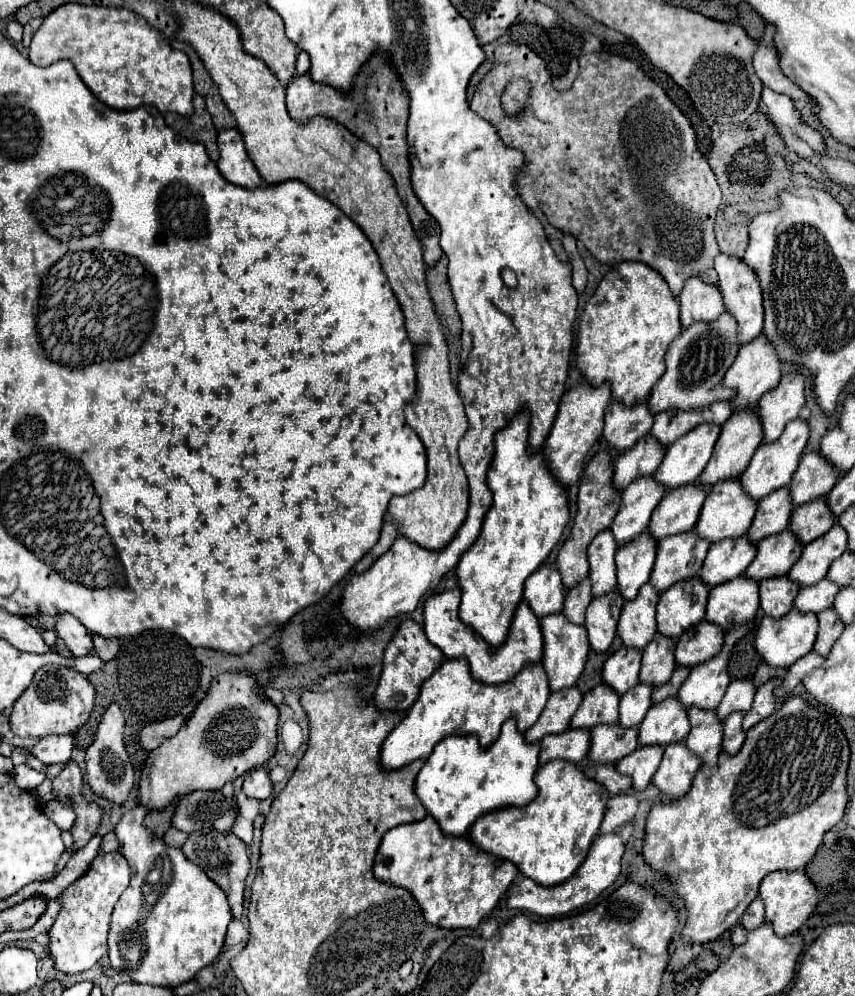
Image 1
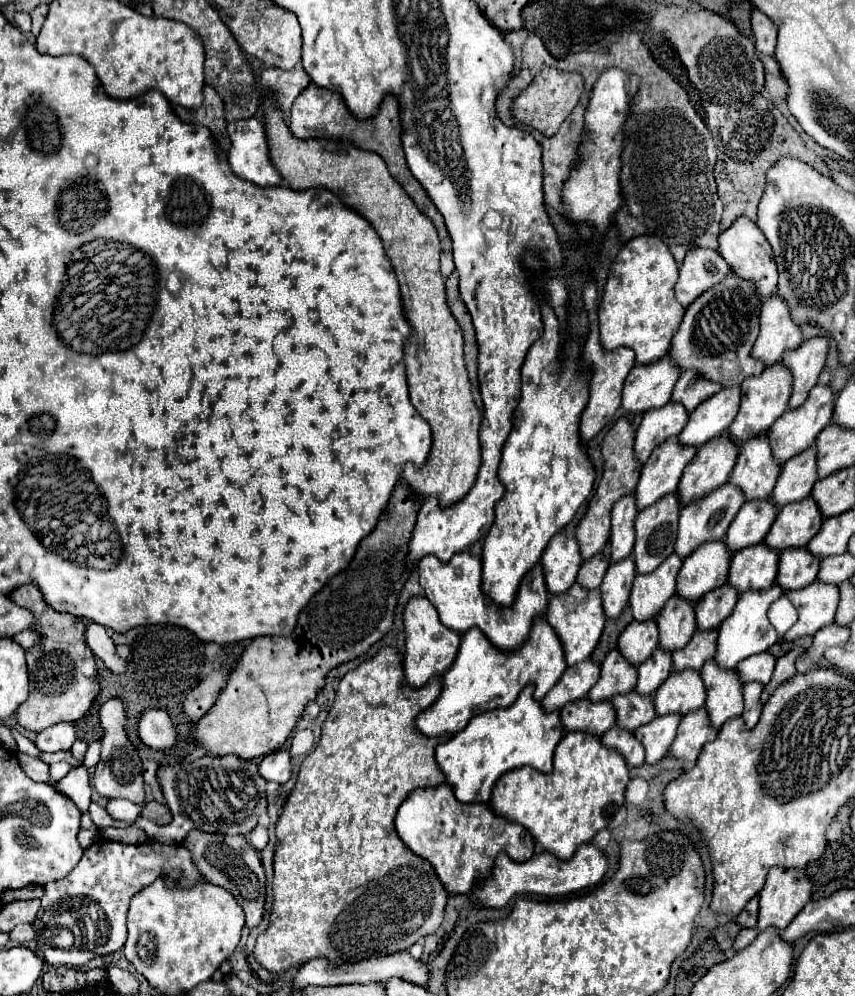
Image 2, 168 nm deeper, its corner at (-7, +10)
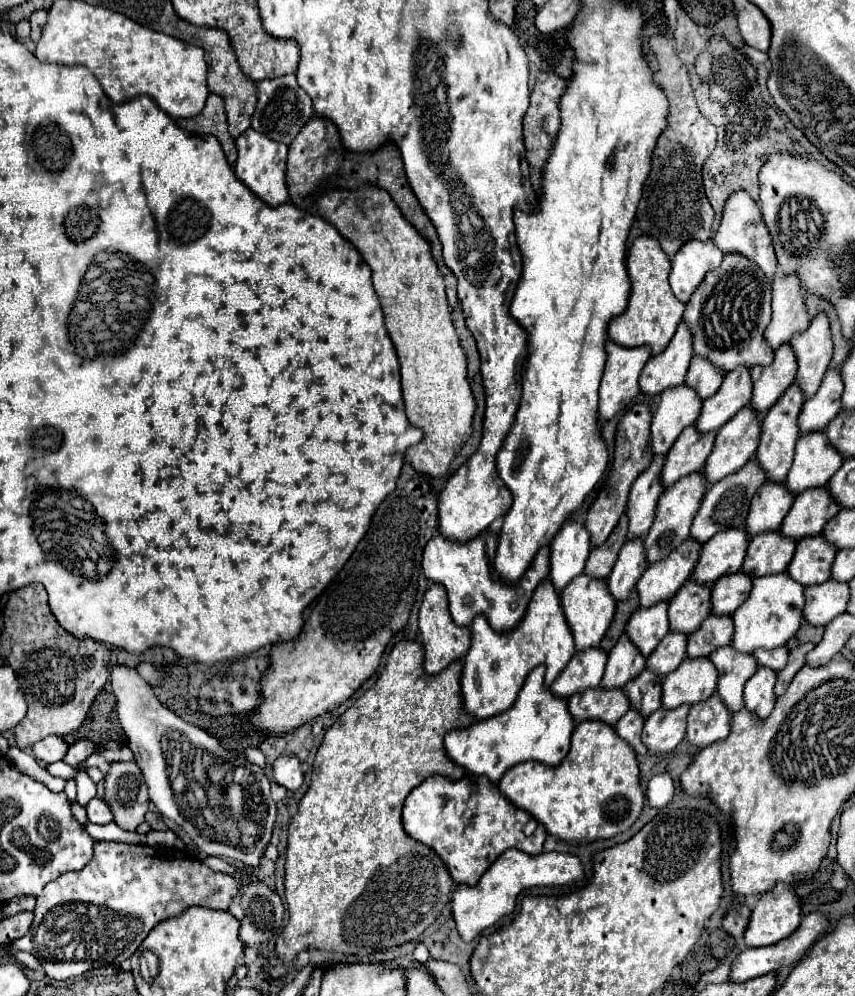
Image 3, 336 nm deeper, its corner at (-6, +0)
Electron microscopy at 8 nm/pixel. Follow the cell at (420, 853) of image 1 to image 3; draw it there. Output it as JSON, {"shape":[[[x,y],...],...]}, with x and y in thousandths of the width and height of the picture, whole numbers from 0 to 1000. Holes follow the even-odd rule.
{"shape":[[[499,780],[478,796],[471,810],[474,834],[513,856],[532,887],[546,889],[556,889],[572,868],[598,850],[621,858],[635,854],[640,832],[630,828],[623,840],[614,840],[612,828],[616,824],[619,816],[593,804],[584,790],[570,780],[542,780],[537,784],[527,784],[525,780]]]}

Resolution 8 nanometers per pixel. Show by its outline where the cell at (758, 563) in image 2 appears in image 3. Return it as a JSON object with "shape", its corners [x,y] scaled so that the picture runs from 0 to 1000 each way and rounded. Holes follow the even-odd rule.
{"shape":[[[895,533],[878,541],[876,553],[869,565],[869,573],[878,579],[913,575],[927,561],[932,543],[925,539],[913,539],[909,533]]]}

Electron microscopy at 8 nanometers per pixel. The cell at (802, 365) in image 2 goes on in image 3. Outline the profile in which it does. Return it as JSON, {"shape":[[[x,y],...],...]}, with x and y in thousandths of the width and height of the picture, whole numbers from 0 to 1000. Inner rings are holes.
{"shape":[[[963,312],[956,314],[942,334],[930,334],[923,344],[935,364],[932,385],[937,387],[942,401],[946,401],[960,387],[963,374],[967,372],[974,356],[970,318]]]}

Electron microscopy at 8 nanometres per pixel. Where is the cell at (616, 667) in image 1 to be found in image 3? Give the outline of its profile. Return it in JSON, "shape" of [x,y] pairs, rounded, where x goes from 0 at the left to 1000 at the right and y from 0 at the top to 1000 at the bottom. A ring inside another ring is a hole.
{"shape":[[[771,603],[764,609],[747,609],[733,626],[733,638],[754,660],[771,648],[771,644],[782,634],[780,609],[782,603]]]}

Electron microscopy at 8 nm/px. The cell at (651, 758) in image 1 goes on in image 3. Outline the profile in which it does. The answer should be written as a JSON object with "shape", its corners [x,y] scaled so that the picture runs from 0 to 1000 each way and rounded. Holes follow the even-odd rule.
{"shape":[[[794,708],[792,712],[771,710],[766,716],[761,716],[752,732],[754,750],[771,756],[787,754],[801,740],[806,712],[806,708]]]}

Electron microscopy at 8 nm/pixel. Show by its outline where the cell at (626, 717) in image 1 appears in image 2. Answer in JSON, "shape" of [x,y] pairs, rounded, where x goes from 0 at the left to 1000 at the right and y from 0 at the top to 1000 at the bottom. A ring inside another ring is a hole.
{"shape":[[[765,654],[765,658],[751,666],[751,670],[746,670],[746,686],[744,686],[744,694],[749,698],[765,698],[767,692],[781,682],[784,674],[784,666],[786,666],[786,658],[774,658],[774,654]]]}

